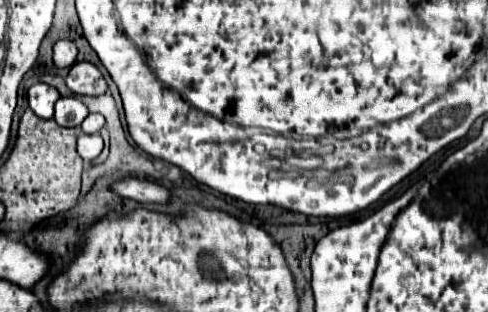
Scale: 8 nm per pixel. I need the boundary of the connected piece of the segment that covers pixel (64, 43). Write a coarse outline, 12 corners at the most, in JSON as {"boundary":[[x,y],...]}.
{"boundary":[[69,40],[53,46],[53,62],[57,68],[75,64],[77,46]]}

